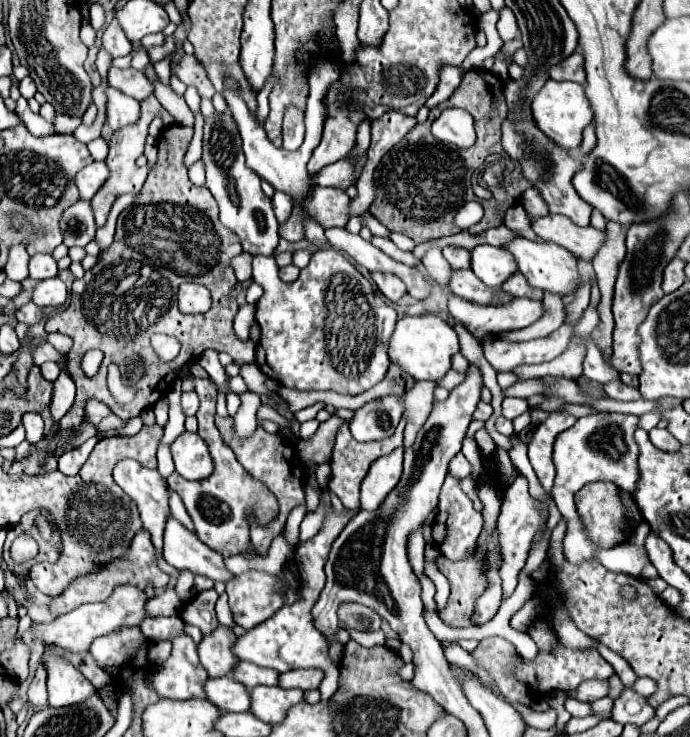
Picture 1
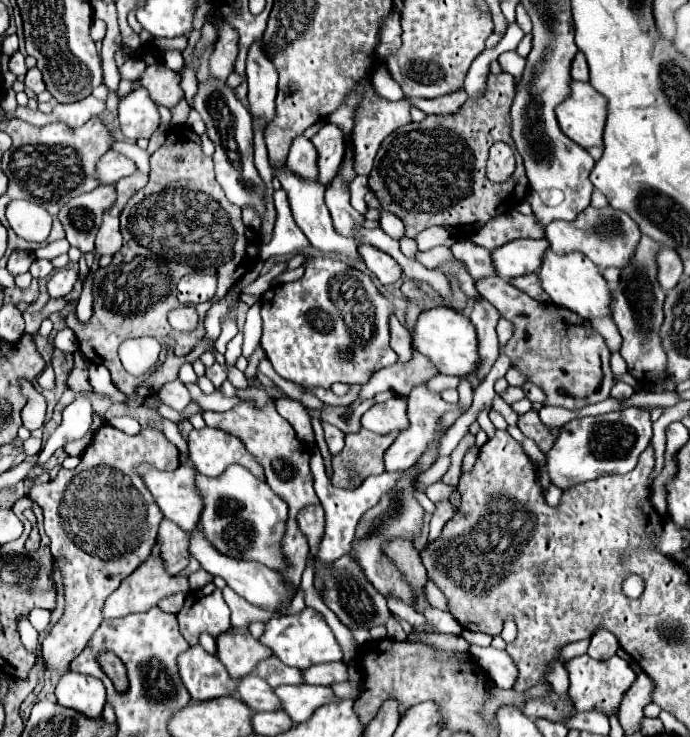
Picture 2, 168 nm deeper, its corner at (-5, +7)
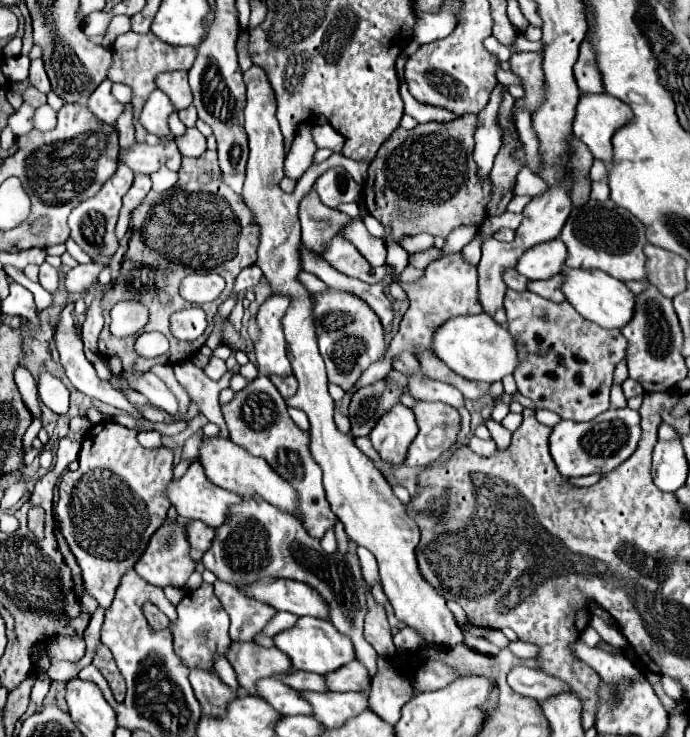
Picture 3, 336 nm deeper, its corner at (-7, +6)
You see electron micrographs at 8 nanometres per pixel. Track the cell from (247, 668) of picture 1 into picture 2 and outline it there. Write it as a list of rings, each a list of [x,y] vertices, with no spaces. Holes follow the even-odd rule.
[[[268,657],[266,661],[260,661],[254,669],[254,673],[258,677],[262,677],[270,687],[282,685],[282,683],[290,683],[290,685],[298,685],[302,683],[302,673],[300,669],[288,667],[282,661],[278,661],[278,657]]]

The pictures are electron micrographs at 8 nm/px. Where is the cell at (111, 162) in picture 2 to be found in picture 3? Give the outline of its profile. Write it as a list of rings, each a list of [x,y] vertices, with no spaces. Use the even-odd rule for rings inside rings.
[[[174,138],[166,140],[158,146],[134,144],[128,152],[120,152],[120,156],[136,174],[152,174],[152,172],[160,170],[162,166],[178,172],[180,160],[182,160]]]

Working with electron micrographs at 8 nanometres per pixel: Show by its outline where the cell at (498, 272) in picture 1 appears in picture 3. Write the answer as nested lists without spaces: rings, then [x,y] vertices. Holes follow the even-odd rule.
[[[556,238],[526,250],[518,260],[516,270],[532,280],[548,280],[564,270],[564,258],[568,258],[568,250],[564,250],[564,242]]]

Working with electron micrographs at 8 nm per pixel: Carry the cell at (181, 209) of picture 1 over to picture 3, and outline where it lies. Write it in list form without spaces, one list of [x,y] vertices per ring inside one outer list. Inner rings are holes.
[[[206,150],[200,158],[182,158],[182,168],[178,172],[178,182],[174,186],[176,192],[164,192],[156,194],[150,192],[144,202],[132,212],[132,238],[128,252],[122,262],[120,276],[114,284],[112,290],[108,290],[102,298],[102,314],[104,314],[104,328],[100,332],[100,354],[102,356],[120,356],[124,370],[136,370],[136,372],[148,372],[154,364],[176,364],[182,362],[184,358],[196,354],[200,346],[204,344],[204,338],[196,342],[182,342],[176,340],[170,330],[168,330],[168,318],[172,312],[178,312],[184,308],[184,300],[178,294],[178,286],[186,274],[204,274],[204,272],[216,272],[226,278],[226,290],[216,302],[204,304],[204,312],[208,314],[208,334],[212,332],[214,326],[214,314],[218,306],[232,296],[232,288],[236,282],[236,276],[240,274],[242,268],[252,266],[256,262],[256,248],[258,248],[258,228],[252,220],[252,214],[246,206],[218,206],[218,186],[214,184],[198,184],[198,176],[206,172],[206,168],[218,166],[218,156],[216,152]],[[170,266],[172,274],[162,276],[160,268]],[[156,274],[160,276],[160,284],[166,284],[170,296],[172,296],[172,306],[164,308],[156,296]],[[120,300],[138,300],[150,308],[150,322],[146,326],[146,332],[158,330],[170,340],[170,350],[164,356],[158,358],[140,358],[134,352],[134,342],[136,338],[124,338],[116,340],[116,336],[110,334],[108,330],[108,312],[110,308],[120,302]]]

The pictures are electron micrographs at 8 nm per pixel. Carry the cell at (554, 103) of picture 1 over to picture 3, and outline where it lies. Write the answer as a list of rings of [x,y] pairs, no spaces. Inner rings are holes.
[[[582,94],[576,106],[574,118],[574,136],[580,138],[592,152],[594,158],[602,160],[604,164],[612,164],[612,136],[616,130],[626,126],[632,120],[632,110],[622,100],[610,94]]]

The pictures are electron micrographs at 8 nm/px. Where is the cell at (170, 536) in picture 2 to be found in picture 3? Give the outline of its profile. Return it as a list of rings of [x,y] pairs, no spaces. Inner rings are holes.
[[[194,520],[188,524],[188,540],[190,540],[190,548],[192,548],[190,556],[194,560],[200,560],[206,554],[208,546],[212,546],[214,532],[216,532],[214,528],[204,526],[204,522],[200,522],[200,520]]]

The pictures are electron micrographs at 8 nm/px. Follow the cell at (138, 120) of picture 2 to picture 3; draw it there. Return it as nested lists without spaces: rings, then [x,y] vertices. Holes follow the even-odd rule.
[[[154,90],[148,98],[148,102],[142,108],[140,114],[140,122],[142,126],[156,136],[168,136],[170,134],[170,126],[168,126],[168,118],[170,114],[176,112],[176,108],[172,106],[170,98],[162,92],[162,90]]]

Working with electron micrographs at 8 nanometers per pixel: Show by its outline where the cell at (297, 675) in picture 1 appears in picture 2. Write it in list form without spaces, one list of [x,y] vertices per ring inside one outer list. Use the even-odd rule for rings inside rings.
[[[342,661],[312,665],[312,667],[304,669],[302,675],[304,675],[304,683],[310,683],[310,685],[332,685],[338,681],[346,681],[346,677],[348,677],[346,663],[342,663]]]

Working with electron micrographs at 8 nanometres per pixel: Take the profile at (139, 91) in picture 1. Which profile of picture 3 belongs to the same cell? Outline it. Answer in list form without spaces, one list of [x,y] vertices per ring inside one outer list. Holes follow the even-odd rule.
[[[164,72],[156,78],[158,88],[168,94],[176,110],[184,110],[192,104],[192,92],[188,86],[188,74],[186,72]]]

